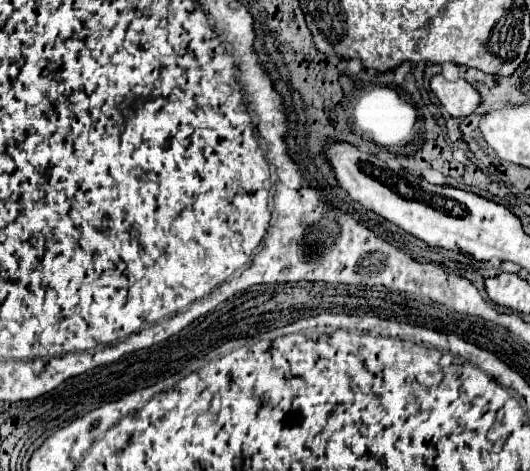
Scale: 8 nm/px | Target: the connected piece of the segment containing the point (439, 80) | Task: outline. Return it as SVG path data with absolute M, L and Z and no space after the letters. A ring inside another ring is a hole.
M438 74L432 78L430 88L438 96L440 104L454 118L464 118L464 116L474 114L480 104L480 94L462 78L456 82L448 82L442 74Z

